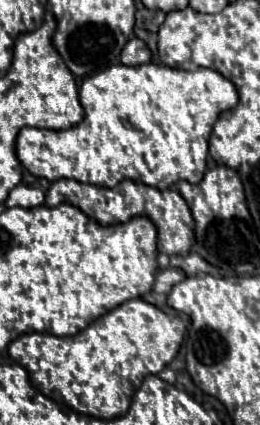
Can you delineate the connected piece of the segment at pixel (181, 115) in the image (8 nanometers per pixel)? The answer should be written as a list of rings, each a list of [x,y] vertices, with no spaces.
[[[116,64],[110,66],[94,76],[88,76],[82,86],[80,86],[80,104],[84,108],[84,120],[68,130],[40,130],[40,128],[22,128],[16,136],[16,156],[22,162],[22,166],[40,178],[46,178],[50,182],[56,182],[60,178],[74,178],[78,182],[86,182],[86,184],[94,184],[94,186],[102,186],[102,188],[114,188],[118,182],[122,180],[132,180],[132,182],[140,182],[158,190],[166,190],[168,186],[172,186],[178,180],[186,180],[190,184],[198,184],[206,172],[206,156],[208,156],[208,138],[210,138],[210,130],[214,128],[214,122],[218,118],[218,114],[222,110],[230,110],[238,104],[238,92],[234,88],[234,84],[226,78],[222,78],[222,74],[218,74],[216,70],[210,68],[198,68],[194,72],[188,70],[176,70],[176,68],[168,68],[162,64],[140,64],[140,66],[124,66],[124,64]]]

